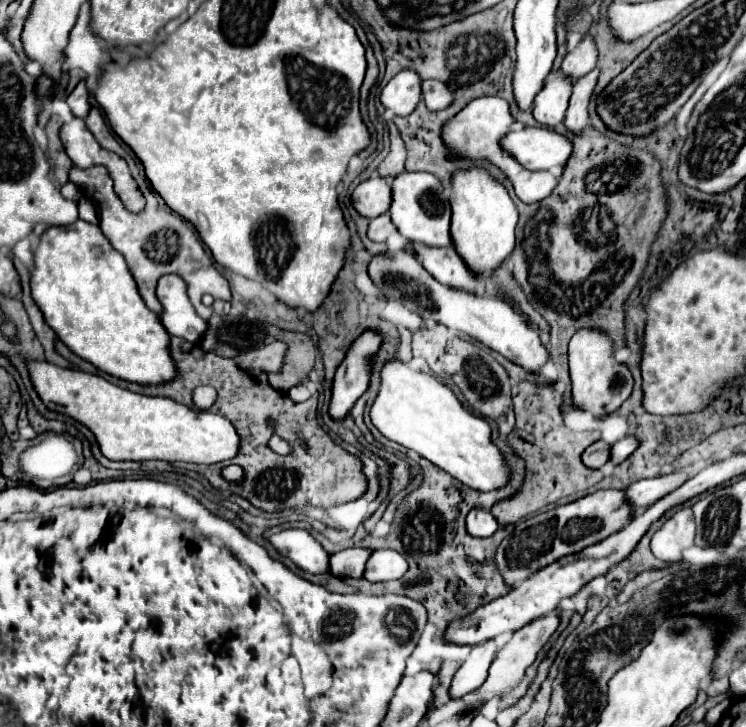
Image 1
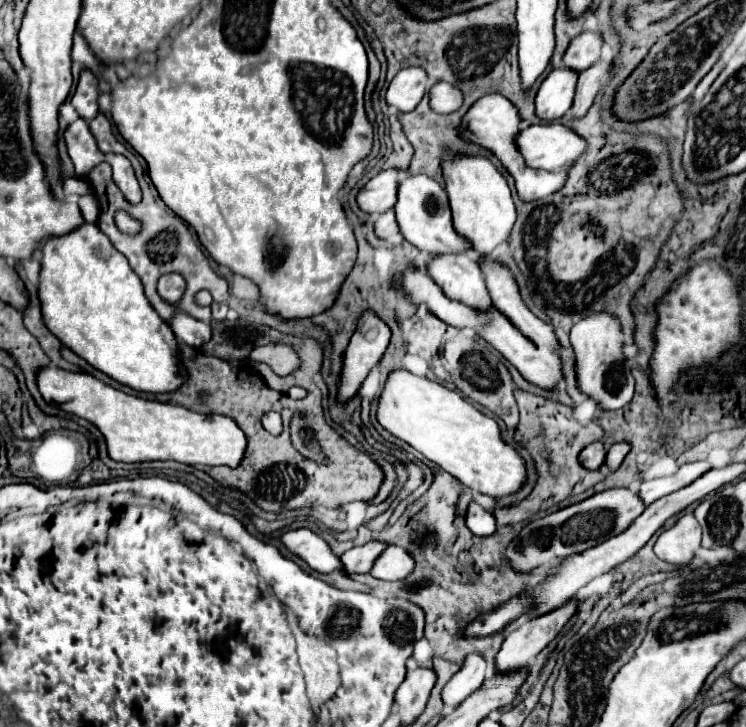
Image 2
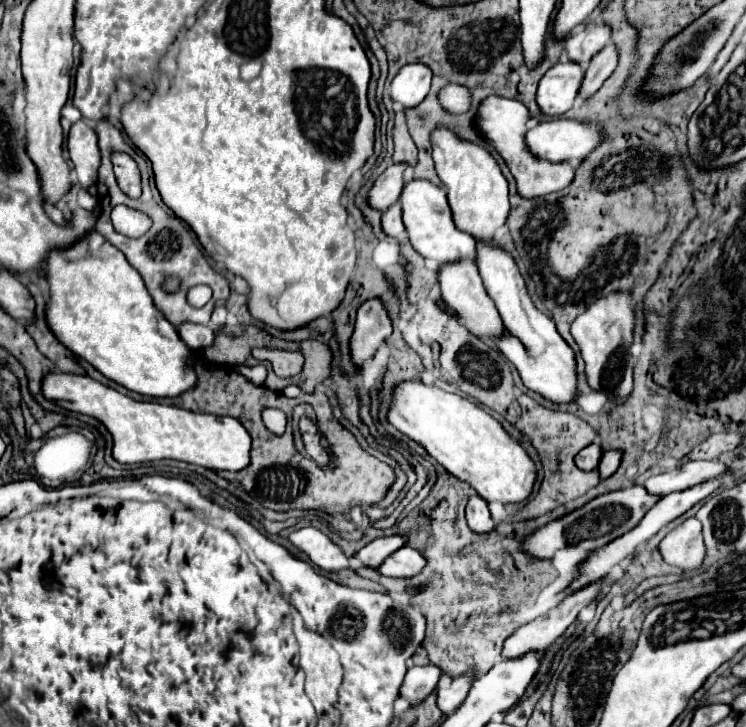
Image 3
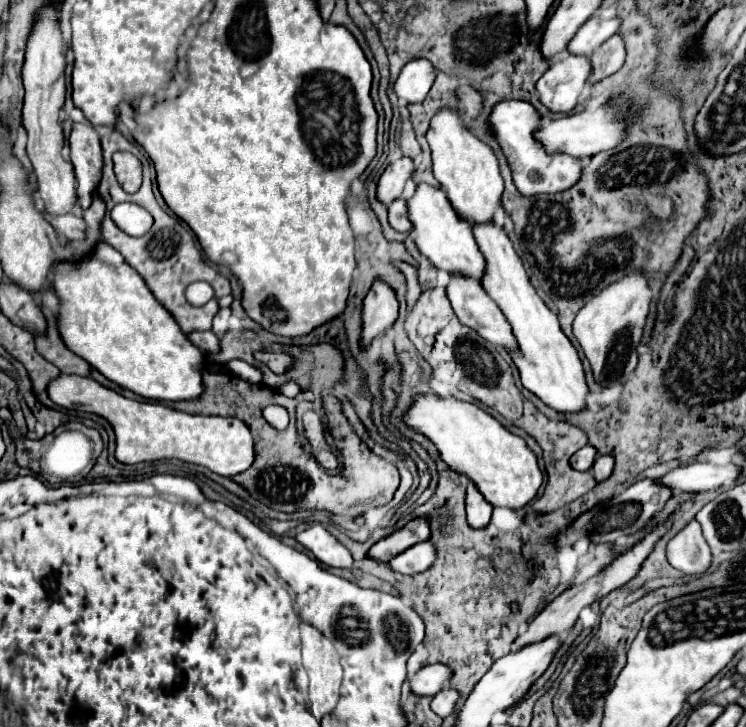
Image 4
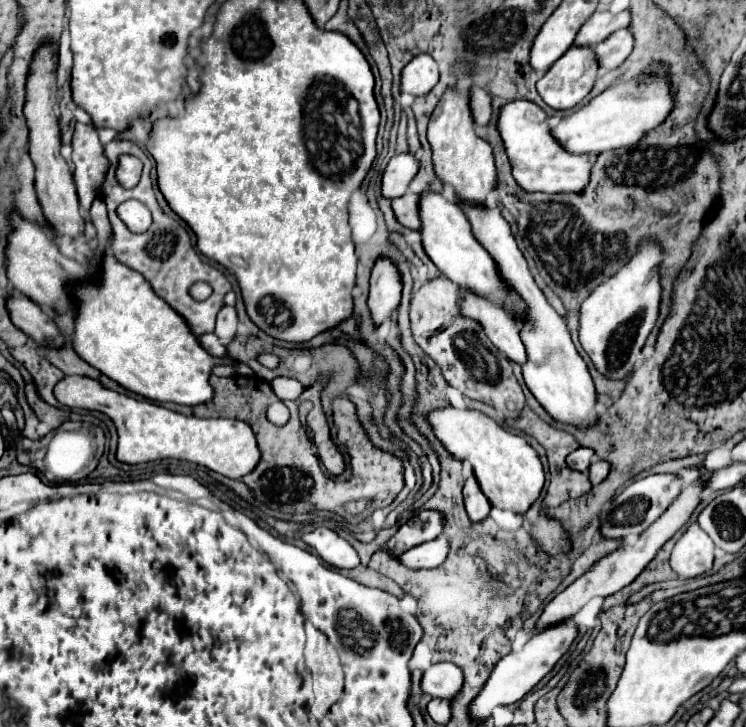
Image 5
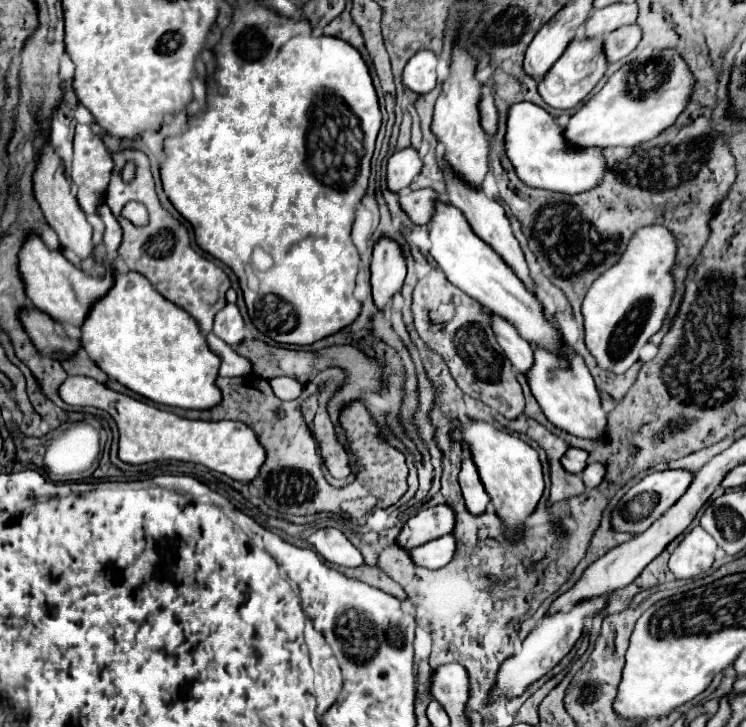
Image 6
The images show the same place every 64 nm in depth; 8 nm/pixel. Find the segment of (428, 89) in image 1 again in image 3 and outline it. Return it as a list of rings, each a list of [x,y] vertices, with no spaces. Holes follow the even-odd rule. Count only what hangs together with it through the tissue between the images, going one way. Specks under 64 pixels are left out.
[[[448,84],[440,90],[440,102],[448,112],[462,114],[462,112],[470,110],[472,94],[468,88],[464,88],[460,84]]]

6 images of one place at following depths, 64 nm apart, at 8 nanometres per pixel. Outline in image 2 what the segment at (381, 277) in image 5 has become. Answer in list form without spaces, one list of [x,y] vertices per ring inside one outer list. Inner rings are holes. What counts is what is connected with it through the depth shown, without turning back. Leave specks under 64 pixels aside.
[[[366,308],[360,316],[360,322],[356,326],[356,332],[350,338],[350,344],[344,356],[340,394],[338,394],[342,402],[346,402],[358,392],[368,370],[384,354],[388,340],[390,340],[388,324],[382,318],[378,318],[372,308]]]

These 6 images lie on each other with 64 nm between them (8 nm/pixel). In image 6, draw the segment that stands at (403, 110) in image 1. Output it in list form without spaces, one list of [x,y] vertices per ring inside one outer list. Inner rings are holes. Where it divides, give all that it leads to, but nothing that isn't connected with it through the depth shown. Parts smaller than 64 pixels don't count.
[[[420,50],[404,68],[404,84],[416,94],[426,94],[436,86],[438,56],[430,50]]]

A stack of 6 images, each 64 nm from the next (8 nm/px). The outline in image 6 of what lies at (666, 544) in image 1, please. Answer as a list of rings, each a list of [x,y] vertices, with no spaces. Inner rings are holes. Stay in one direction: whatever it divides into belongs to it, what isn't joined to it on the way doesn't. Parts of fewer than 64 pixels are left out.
[[[696,526],[684,536],[684,540],[672,552],[668,568],[678,580],[694,578],[712,566],[716,548],[718,546],[712,540],[712,536],[708,536],[708,532]]]

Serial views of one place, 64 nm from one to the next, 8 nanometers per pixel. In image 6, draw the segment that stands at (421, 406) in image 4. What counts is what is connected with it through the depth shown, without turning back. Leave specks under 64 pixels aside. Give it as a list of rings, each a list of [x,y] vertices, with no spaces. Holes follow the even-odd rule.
[[[470,422],[466,430],[458,426],[454,430],[454,440],[460,440],[464,446],[470,448],[480,480],[504,526],[504,540],[512,546],[520,544],[524,540],[522,538],[524,522],[536,510],[544,492],[542,466],[538,460],[538,452],[530,448],[518,436],[496,430],[492,424],[486,424],[486,422]]]

